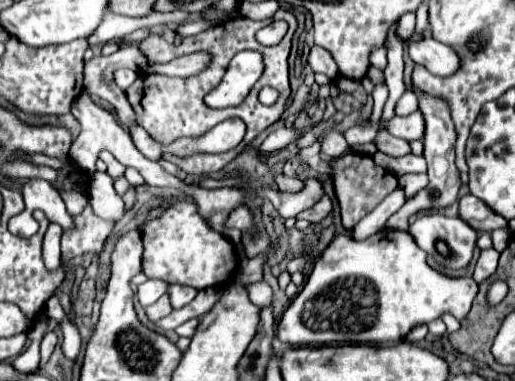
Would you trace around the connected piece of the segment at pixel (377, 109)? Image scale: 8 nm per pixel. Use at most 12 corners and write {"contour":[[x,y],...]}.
{"contour":[[379,82],[373,90],[373,118],[379,122],[389,96],[387,84]]}

